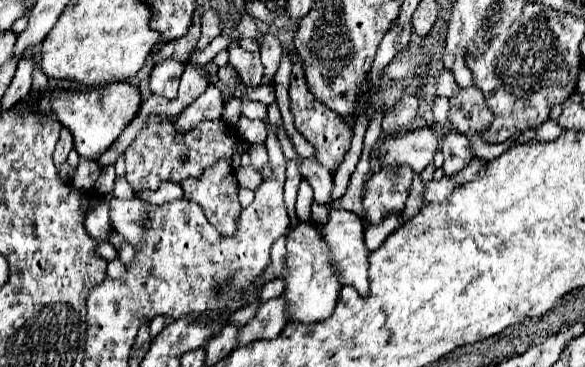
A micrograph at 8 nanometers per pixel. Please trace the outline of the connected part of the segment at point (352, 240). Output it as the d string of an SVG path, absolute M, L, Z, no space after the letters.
M332 208L330 210L330 218L324 224L324 240L330 246L330 264L336 268L338 276L340 276L340 284L348 284L352 288L356 288L358 294L366 296L368 294L368 248L364 246L364 226L360 222L360 218L344 208Z

